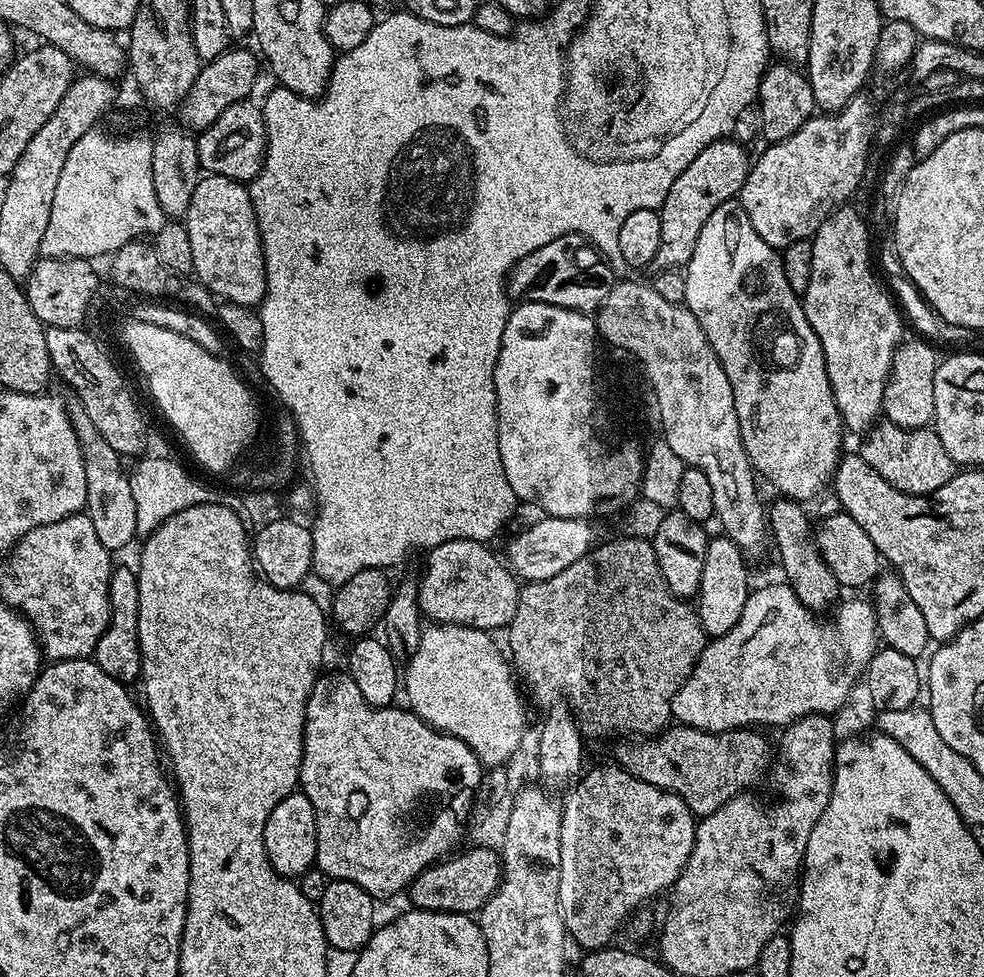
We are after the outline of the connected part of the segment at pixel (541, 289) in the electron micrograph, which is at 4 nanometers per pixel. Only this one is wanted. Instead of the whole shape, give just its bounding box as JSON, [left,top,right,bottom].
[506,233,616,314]

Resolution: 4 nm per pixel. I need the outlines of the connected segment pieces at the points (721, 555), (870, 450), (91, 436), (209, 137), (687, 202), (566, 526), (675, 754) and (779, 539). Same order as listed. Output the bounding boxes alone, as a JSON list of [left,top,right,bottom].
[[698,534,750,637],[858,422,958,496],[65,394,137,552],[196,99,267,183],[651,138,750,272],[507,515,598,582],[614,726,774,818],[766,498,842,614]]

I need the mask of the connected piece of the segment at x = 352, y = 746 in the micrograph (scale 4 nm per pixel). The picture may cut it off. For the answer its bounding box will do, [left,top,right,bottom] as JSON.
[299,671,482,898]

